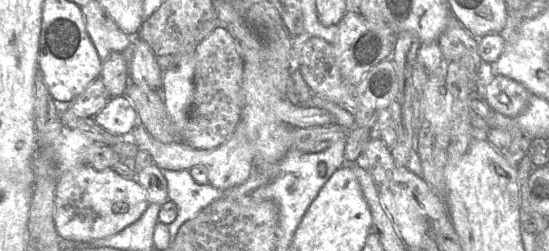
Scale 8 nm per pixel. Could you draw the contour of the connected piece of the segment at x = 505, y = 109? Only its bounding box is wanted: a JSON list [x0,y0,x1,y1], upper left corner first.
[484,74,532,117]

